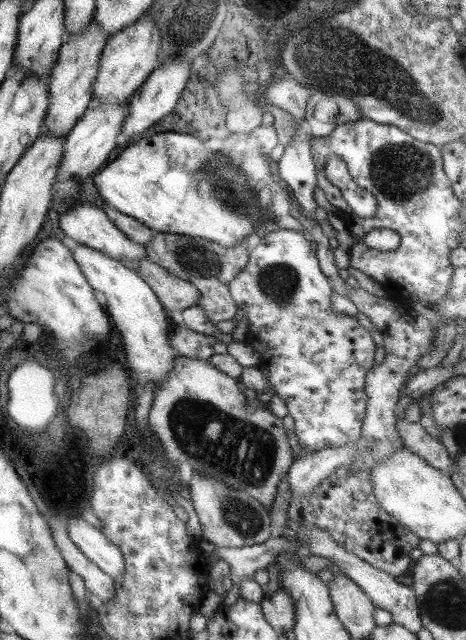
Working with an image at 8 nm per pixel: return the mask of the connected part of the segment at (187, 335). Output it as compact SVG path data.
M172 324L169 331L169 346L178 355L193 359L211 357L214 336L204 336L187 329L183 324Z

